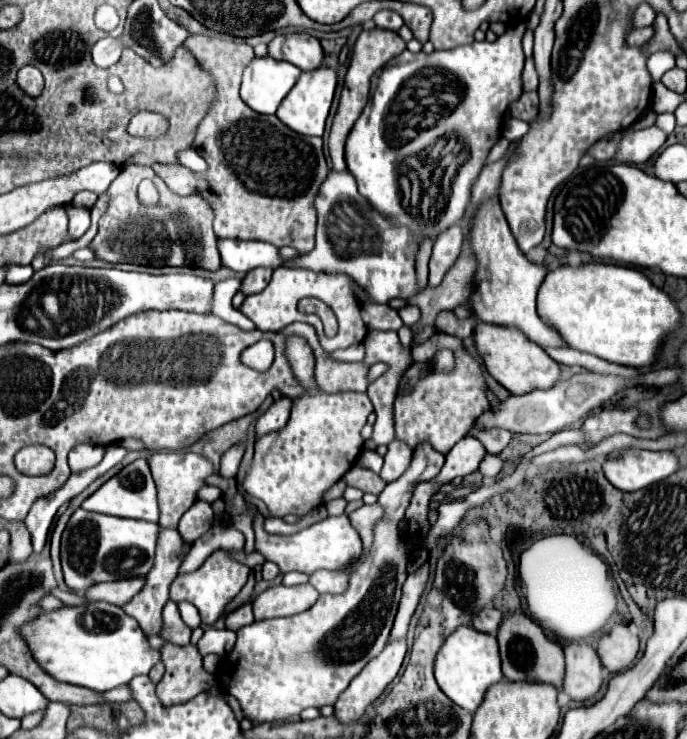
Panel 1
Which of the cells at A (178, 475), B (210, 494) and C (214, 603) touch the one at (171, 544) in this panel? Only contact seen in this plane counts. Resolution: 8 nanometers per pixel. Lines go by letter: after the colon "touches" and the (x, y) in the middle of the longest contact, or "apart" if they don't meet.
A: touches (168, 528)
B: apart
C: touches (170, 585)

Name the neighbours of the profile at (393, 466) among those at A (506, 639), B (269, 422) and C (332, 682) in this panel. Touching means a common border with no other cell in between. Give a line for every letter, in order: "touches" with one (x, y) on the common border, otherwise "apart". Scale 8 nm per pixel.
A: apart
B: apart
C: touches (404, 471)

